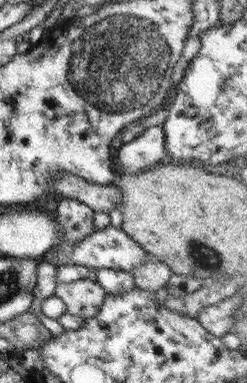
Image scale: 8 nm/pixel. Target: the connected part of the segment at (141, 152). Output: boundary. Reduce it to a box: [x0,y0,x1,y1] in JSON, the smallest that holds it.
[117,127,167,172]

